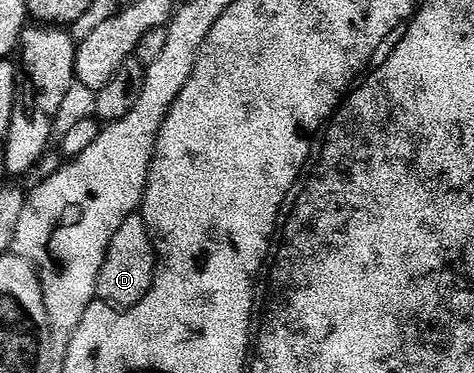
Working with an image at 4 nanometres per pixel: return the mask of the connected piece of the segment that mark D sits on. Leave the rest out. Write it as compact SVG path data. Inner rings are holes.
M133 213L124 220L109 243L108 254L96 282L96 297L113 308L133 308L152 288L156 264L156 243L141 214Z

